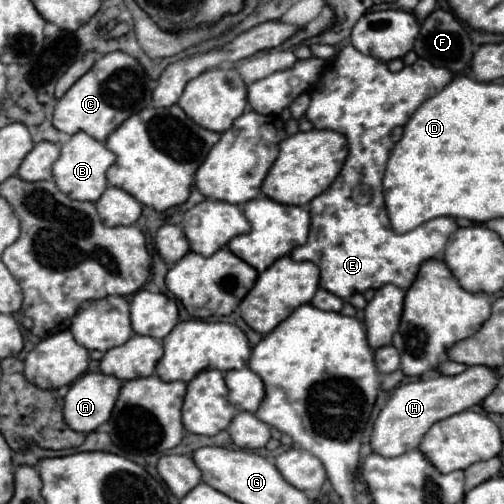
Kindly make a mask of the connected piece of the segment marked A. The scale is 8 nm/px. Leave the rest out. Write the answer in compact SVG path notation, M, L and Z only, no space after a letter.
M86 372L64 396L64 420L76 432L94 432L110 418L122 382L102 372Z

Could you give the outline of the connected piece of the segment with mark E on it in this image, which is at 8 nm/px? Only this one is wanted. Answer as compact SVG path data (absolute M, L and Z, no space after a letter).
M344 46L336 58L326 68L322 80L312 90L312 100L306 110L306 118L314 124L314 128L330 128L338 130L348 138L348 158L334 180L334 184L316 196L310 202L310 236L304 246L298 246L292 250L294 260L308 260L314 262L320 268L320 286L344 300L348 300L352 294L364 294L366 290L378 290L384 284L394 284L402 290L410 288L414 282L414 276L418 274L418 268L422 260L444 258L444 248L448 242L448 236L458 228L452 218L434 218L412 232L396 234L388 222L386 206L384 206L384 190L382 190L382 172L386 168L386 160L390 156L390 150L394 148L394 142L390 140L390 132L398 124L406 124L406 120L414 114L414 108L426 100L426 96L434 96L434 92L440 92L450 80L452 72L446 68L438 68L430 64L428 60L418 60L412 66L402 68L400 72L390 72L384 62L366 56L358 52L354 46Z

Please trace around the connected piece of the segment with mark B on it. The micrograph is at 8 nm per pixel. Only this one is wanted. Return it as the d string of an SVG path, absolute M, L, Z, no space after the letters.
M76 132L68 140L60 140L60 158L52 166L52 178L58 186L58 190L72 200L86 200L86 202L96 202L102 192L106 190L106 170L114 164L116 156L106 148L104 142L94 140L86 132Z

